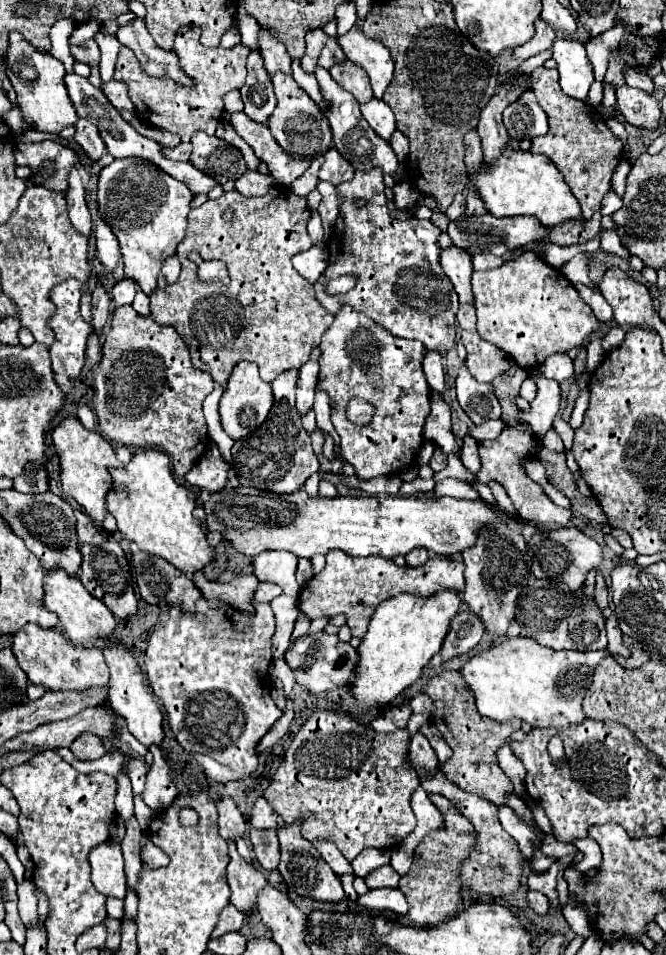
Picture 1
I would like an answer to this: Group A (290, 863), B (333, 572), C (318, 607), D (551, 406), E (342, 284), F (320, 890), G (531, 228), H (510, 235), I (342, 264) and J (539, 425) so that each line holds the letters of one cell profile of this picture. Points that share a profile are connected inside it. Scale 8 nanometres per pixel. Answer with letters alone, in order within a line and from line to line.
A F
B C
D J
E
G H
I

